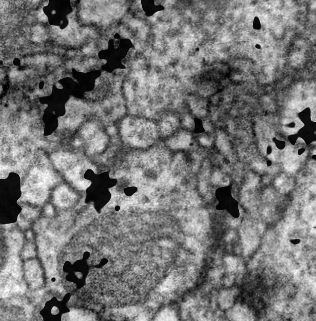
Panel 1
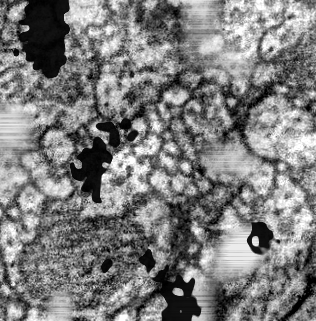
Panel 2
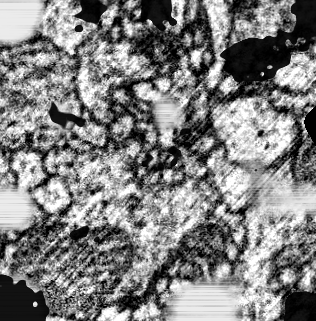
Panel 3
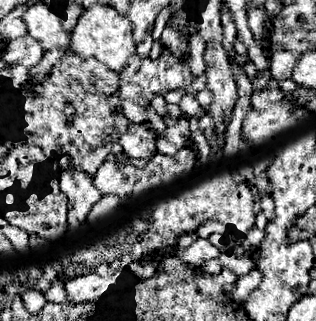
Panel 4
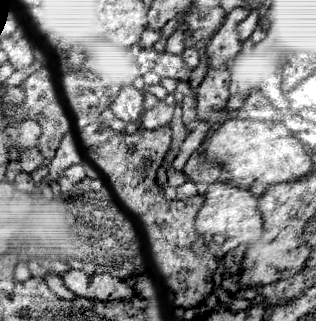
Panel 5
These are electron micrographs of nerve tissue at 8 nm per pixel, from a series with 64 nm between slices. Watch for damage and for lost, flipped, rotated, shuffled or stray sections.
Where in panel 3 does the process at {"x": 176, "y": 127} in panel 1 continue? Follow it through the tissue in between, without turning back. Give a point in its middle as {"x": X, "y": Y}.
{"x": 122, "y": 129}

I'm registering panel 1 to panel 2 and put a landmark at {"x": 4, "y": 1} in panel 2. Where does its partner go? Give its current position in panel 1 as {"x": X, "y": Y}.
{"x": 26, "y": 3}

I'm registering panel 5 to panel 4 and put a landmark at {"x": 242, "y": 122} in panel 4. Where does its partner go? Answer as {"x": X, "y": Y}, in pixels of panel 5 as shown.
{"x": 227, "y": 129}

